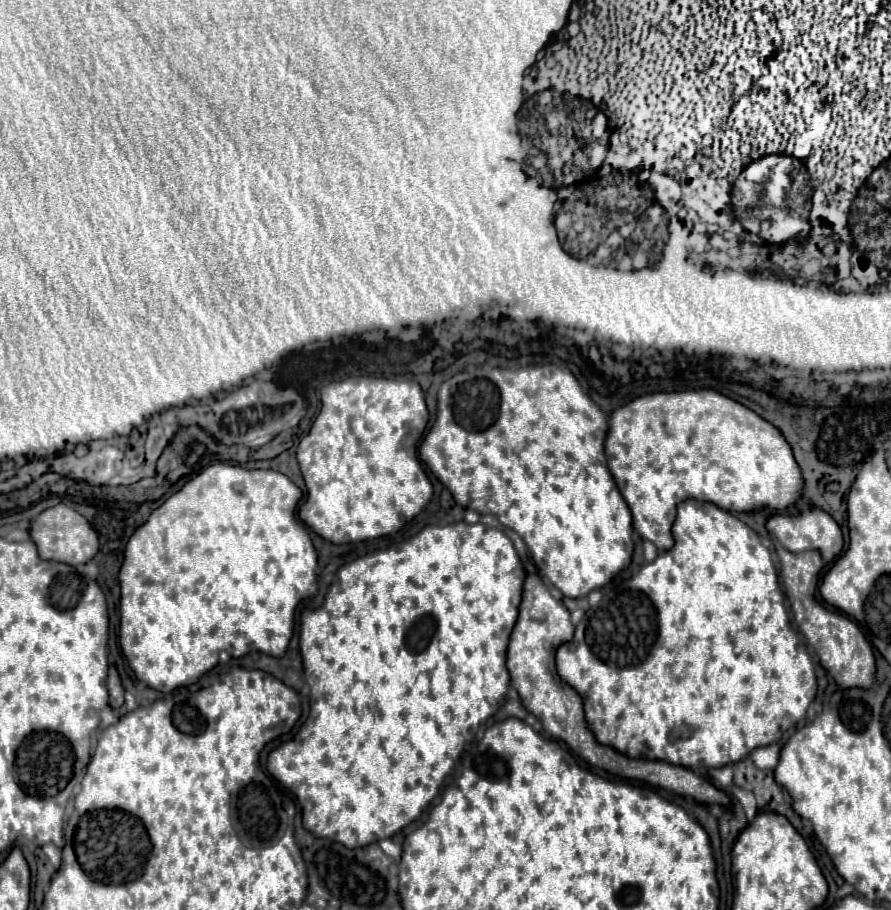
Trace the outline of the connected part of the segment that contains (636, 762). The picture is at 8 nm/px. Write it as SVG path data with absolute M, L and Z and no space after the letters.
M526 572L524 578L524 592L522 602L518 608L518 620L514 624L514 630L510 634L508 650L506 650L506 666L510 672L510 684L518 690L522 706L532 712L536 718L540 718L544 732L550 738L558 738L570 746L572 752L576 752L582 760L588 764L606 770L612 776L628 778L628 780L644 780L654 786L662 786L668 790L674 790L678 794L688 794L696 798L698 802L712 802L718 806L730 806L730 800L724 792L716 790L712 784L706 782L706 778L698 772L692 772L682 766L674 766L668 762L658 760L644 760L644 758L628 758L620 754L618 750L600 744L594 734L588 730L584 720L584 708L582 708L582 696L568 686L556 672L556 648L564 642L568 642L574 636L574 624L570 622L570 612L566 606L556 600L546 582L538 572Z

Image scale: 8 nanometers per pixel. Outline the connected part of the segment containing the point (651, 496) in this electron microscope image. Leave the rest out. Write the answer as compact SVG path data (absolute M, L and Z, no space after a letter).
M714 390L646 394L616 408L608 420L604 452L616 486L632 512L632 528L644 540L654 542L658 550L668 550L668 546L672 546L676 504L686 498L706 500L730 512L748 512L756 508L784 510L796 502L802 490L800 468L780 430L750 408Z

